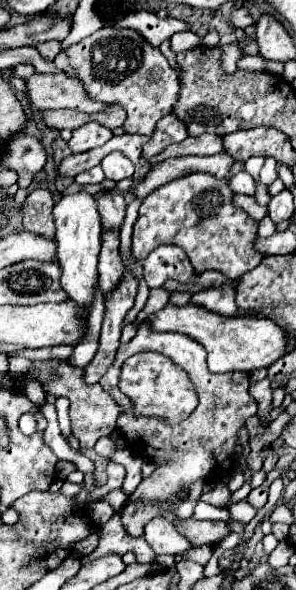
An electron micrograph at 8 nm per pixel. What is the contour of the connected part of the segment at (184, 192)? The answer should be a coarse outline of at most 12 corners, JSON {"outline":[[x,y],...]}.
{"outline":[[196,173],[142,201],[132,255],[164,243],[232,281],[260,265],[258,221]]}

